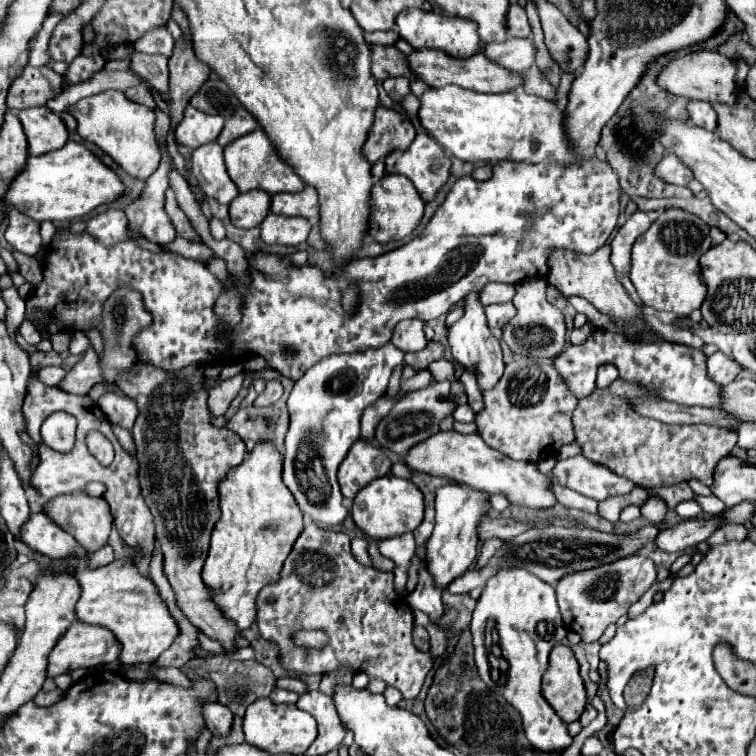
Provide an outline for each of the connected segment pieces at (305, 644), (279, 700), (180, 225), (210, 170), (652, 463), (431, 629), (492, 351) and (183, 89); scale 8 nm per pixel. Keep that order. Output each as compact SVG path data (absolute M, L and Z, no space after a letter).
M300 630L292 634L292 642L300 648L324 648L324 644L328 644L328 636L322 630Z
M276 688L272 694L270 694L270 700L274 700L276 704L296 704L300 696L296 692L290 692L290 690L280 690Z
M168 190L168 196L166 196L166 212L172 218L172 224L176 228L176 236L186 238L186 240L192 240L192 242L202 242L202 238L198 236L198 232L192 228L188 216L180 210L180 206L176 202L176 196L174 196L174 190Z
M208 142L196 148L190 158L192 176L198 180L202 192L208 198L218 200L220 204L230 204L240 192L226 172L222 152L224 150L218 142Z
M618 378L612 386L604 390L596 388L584 402L578 402L574 410L574 430L582 454L642 488L674 486L690 478L698 478L702 484L710 486L716 464L736 446L736 436L714 424L676 426L636 416L636 412L628 408L632 396L648 396L648 392L640 392L638 384L628 384Z
M414 612L414 618L416 618L416 624L424 626L428 630L428 634L430 634L430 654L434 658L442 656L446 652L446 648L448 648L448 632L444 628L440 628L438 624L430 622L424 612Z
M470 292L464 298L464 316L450 326L448 330L448 346L452 350L452 356L458 364L462 364L464 368L474 368L476 376L478 376L478 386L480 390L484 388L492 388L492 384L496 384L496 380L500 380L502 372L504 372L504 362L502 362L502 350L498 340L492 336L488 324L486 324L486 316L484 316L484 306L480 304L478 292Z
M180 8L172 10L172 18L178 22L182 30L182 38L174 44L174 54L170 56L170 112L172 112L172 128L180 122L184 108L188 106L190 98L200 90L200 86L210 76L210 66L200 62L192 50L192 34L186 14Z

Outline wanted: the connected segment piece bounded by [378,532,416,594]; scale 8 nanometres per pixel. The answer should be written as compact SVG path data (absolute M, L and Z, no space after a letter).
M406 532L394 538L384 538L378 540L378 548L380 554L394 560L396 568L394 568L394 584L396 584L396 592L404 594L406 590L406 578L408 578L408 564L412 560L412 556L416 554L416 542L414 542L414 534Z

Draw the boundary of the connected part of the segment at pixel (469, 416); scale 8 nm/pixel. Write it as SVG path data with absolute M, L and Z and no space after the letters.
M468 404L460 405L453 413L453 418L462 423L474 422L475 412Z

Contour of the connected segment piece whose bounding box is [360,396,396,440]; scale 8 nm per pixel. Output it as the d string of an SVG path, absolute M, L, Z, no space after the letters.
M382 396L380 400L376 400L376 404L370 404L360 420L360 440L372 440L374 438L374 430L378 426L378 422L392 410L396 400L390 400L386 396Z

